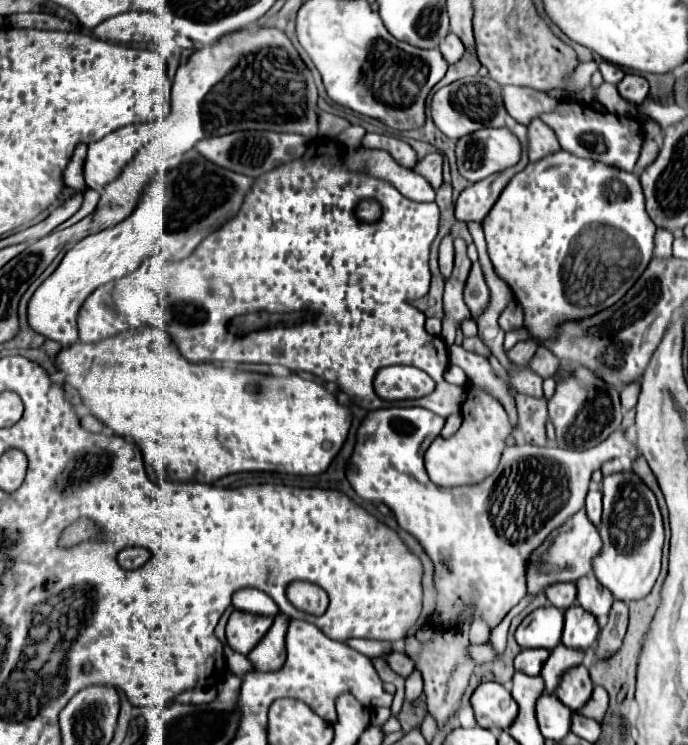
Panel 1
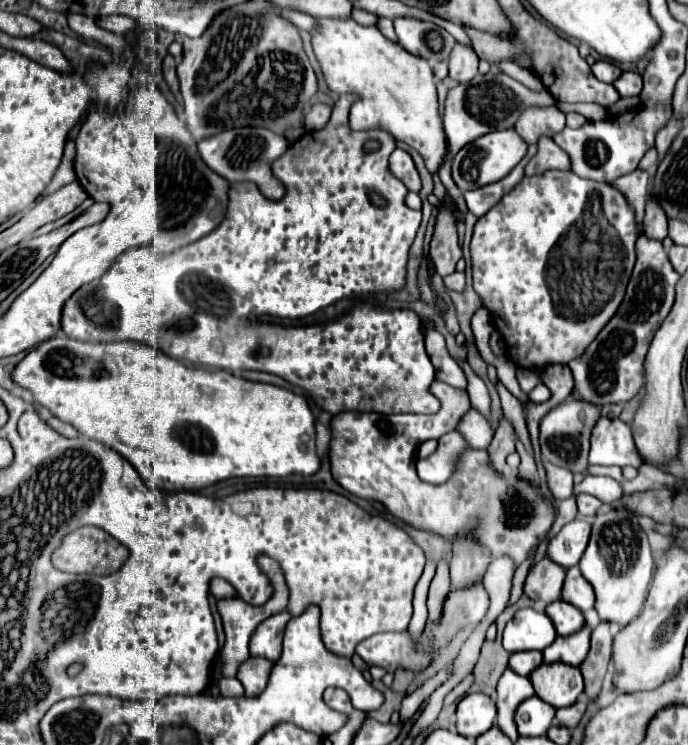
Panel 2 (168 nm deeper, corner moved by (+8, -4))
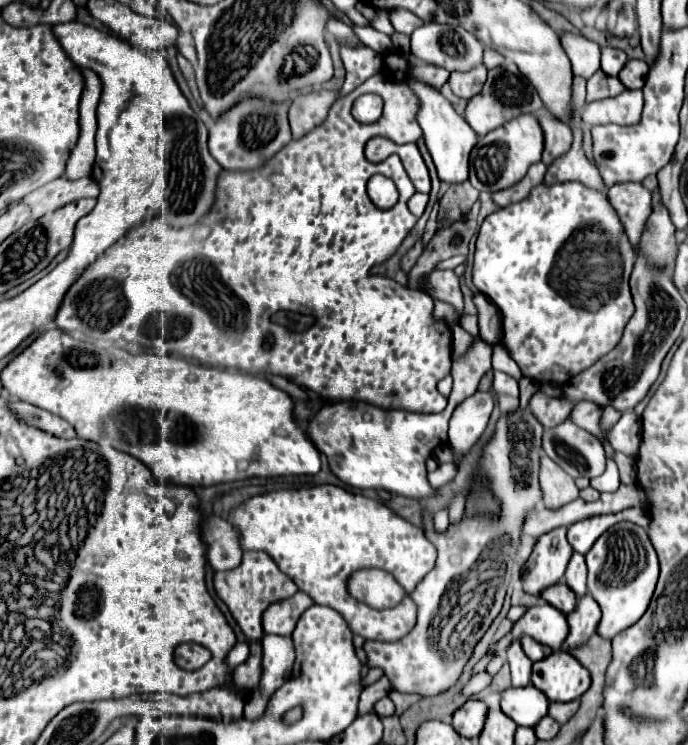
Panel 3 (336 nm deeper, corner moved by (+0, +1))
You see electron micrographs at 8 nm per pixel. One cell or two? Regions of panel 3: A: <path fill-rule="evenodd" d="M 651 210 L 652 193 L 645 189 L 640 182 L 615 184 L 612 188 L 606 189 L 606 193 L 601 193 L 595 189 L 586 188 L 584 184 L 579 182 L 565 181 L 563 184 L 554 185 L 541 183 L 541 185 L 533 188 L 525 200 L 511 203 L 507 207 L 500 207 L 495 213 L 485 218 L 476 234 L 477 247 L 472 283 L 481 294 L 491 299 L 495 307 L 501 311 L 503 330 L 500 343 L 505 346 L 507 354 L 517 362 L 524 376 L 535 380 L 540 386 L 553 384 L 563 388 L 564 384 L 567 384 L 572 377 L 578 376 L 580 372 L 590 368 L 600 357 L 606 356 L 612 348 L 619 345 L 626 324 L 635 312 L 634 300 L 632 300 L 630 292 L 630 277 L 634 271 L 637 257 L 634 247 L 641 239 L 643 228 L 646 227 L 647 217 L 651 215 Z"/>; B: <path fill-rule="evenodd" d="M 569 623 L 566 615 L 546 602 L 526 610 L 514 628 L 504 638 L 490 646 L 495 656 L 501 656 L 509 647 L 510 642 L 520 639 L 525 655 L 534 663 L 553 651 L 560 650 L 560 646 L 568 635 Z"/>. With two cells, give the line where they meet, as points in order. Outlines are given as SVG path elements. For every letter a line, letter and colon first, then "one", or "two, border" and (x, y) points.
A: two, border (606, 193), (609, 205), (614, 210), (627, 238), (634, 246)
B: two, border (520, 639), (524, 634), (527, 634), (553, 650)

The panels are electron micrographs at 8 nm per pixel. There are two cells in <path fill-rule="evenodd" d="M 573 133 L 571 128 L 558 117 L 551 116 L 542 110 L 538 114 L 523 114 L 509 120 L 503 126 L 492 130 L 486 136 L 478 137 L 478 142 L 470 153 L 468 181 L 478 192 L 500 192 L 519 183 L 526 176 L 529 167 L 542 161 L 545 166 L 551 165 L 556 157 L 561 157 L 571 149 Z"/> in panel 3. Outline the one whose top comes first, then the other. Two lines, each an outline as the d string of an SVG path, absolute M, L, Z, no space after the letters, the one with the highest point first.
M544 110L537 114L537 119L544 134L542 162L548 166L555 161L556 157L563 156L568 149L571 149L573 133L567 123Z
M523 114L492 130L478 142L470 153L468 181L478 192L500 192L519 183L529 167L542 161L544 134L537 114Z

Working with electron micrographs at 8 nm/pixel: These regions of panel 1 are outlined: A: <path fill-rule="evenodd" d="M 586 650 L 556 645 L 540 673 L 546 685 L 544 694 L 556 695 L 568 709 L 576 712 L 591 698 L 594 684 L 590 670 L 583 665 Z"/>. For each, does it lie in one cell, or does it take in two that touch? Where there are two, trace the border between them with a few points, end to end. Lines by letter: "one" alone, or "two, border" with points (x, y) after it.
A: two, border (581, 665), (576, 664), (569, 668), (558, 679), (558, 683), (554, 688), (554, 694)

